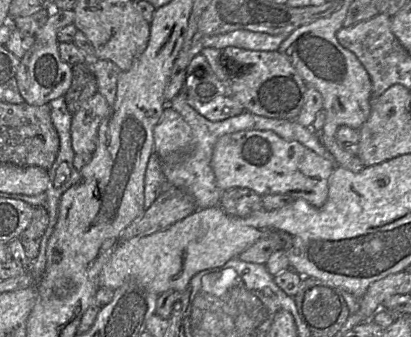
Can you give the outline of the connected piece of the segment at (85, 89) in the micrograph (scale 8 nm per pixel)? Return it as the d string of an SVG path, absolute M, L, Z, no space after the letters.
M89 59L83 63L72 65L72 83L64 100L68 111L73 115L97 92L97 81L89 67Z

